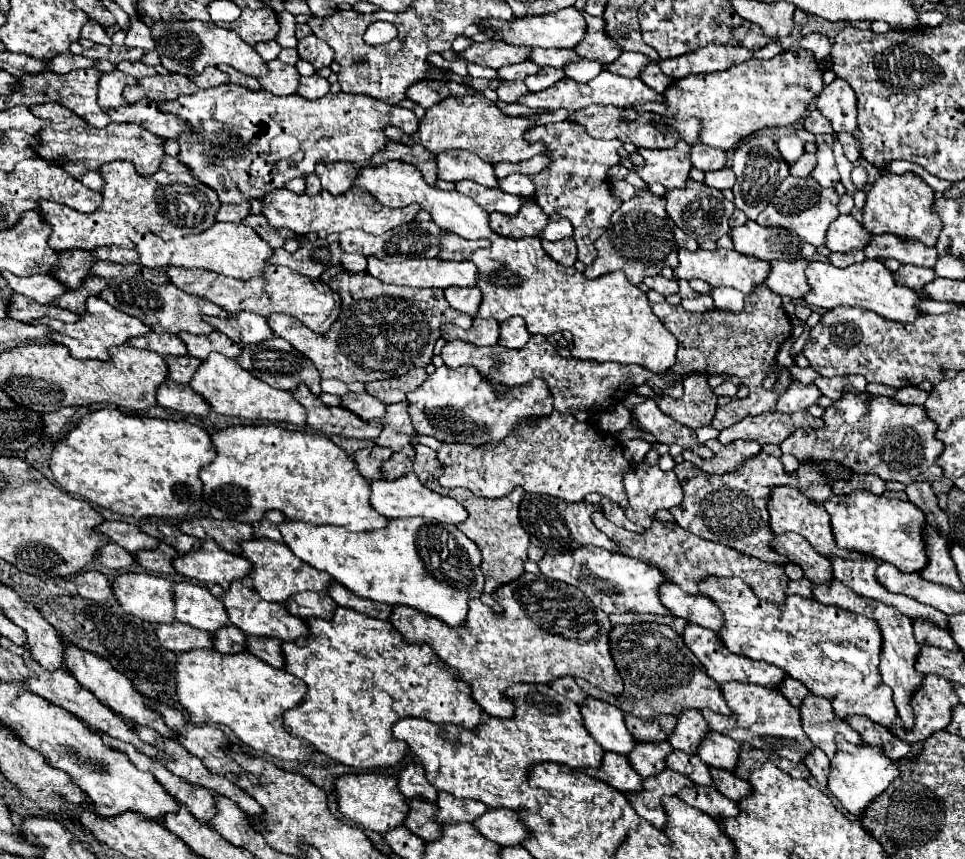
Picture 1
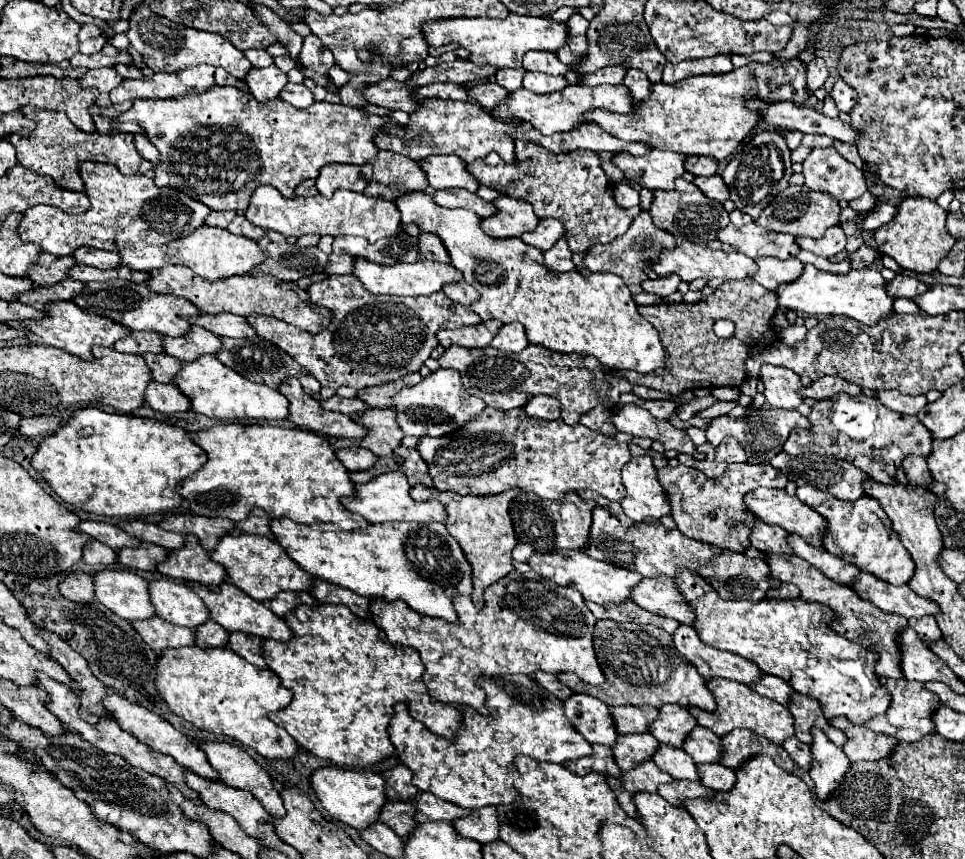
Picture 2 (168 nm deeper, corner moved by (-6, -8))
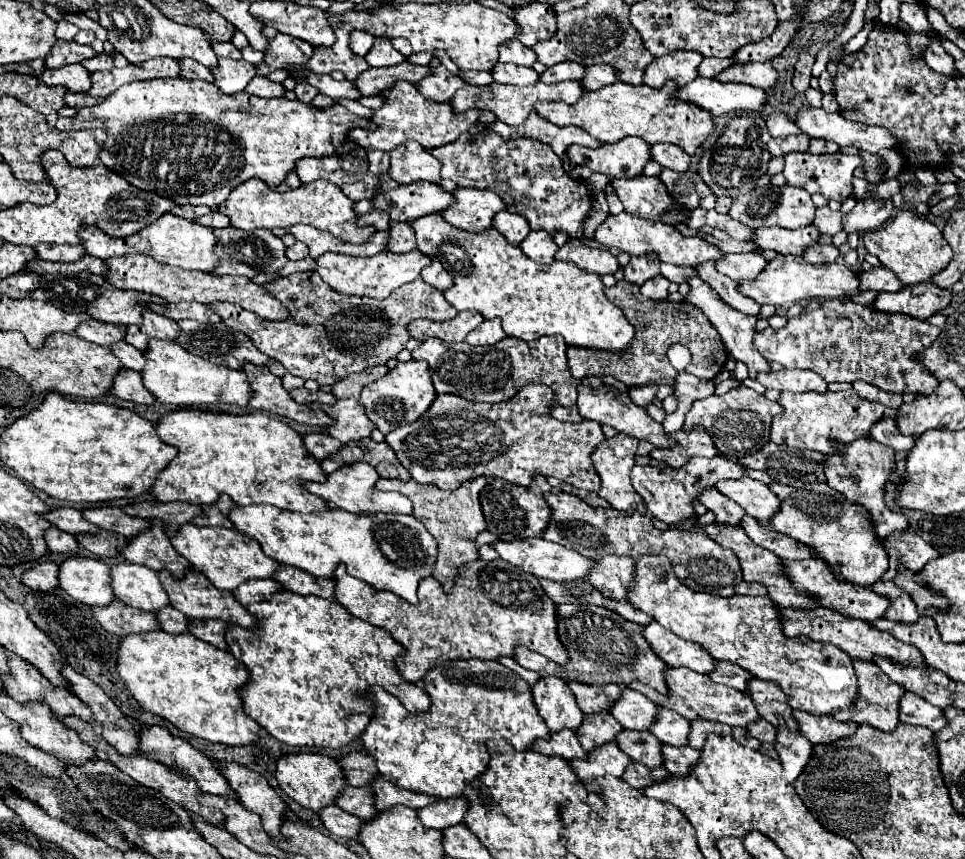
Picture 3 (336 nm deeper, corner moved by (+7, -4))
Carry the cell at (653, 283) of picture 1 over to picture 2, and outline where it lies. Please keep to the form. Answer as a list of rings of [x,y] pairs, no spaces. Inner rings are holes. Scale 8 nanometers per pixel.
[[[670,274],[670,276],[664,276],[664,278],[656,278],[656,280],[644,280],[640,286],[646,290],[646,292],[652,292],[652,294],[658,294],[660,298],[666,298],[670,296],[672,292],[676,292],[680,284],[680,276],[678,274]]]

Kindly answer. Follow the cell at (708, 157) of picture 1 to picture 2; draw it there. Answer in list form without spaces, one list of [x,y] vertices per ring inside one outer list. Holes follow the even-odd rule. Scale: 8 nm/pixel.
[[[686,158],[684,168],[696,176],[712,176],[718,172],[718,162],[712,158]]]

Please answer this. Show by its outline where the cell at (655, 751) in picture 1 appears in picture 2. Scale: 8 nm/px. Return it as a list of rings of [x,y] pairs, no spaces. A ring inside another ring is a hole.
[[[618,734],[616,746],[612,746],[614,762],[622,772],[634,768],[636,764],[650,760],[656,752],[656,738],[652,734]]]

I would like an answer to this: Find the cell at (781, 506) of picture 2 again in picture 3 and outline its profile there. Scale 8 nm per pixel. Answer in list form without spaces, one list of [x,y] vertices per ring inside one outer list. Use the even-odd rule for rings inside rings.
[[[741,478],[741,480],[723,480],[715,486],[721,494],[737,502],[747,514],[763,522],[763,526],[771,526],[771,518],[781,510],[779,498],[769,490],[769,486],[753,480],[753,478]]]

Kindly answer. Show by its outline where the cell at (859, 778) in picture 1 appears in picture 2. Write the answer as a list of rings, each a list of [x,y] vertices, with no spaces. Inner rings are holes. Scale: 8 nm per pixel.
[[[812,730],[812,762],[810,762],[810,778],[814,782],[814,794],[824,800],[828,798],[844,780],[844,774],[850,768],[850,760],[844,756],[840,746],[834,746],[822,730]]]

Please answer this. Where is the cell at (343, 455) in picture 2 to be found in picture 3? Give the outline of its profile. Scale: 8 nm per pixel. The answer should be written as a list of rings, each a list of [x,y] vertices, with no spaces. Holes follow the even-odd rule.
[[[307,434],[303,436],[305,440],[305,446],[307,450],[317,458],[317,460],[323,460],[323,458],[329,458],[331,454],[335,454],[335,450],[339,452],[343,448],[343,444],[327,434]]]

